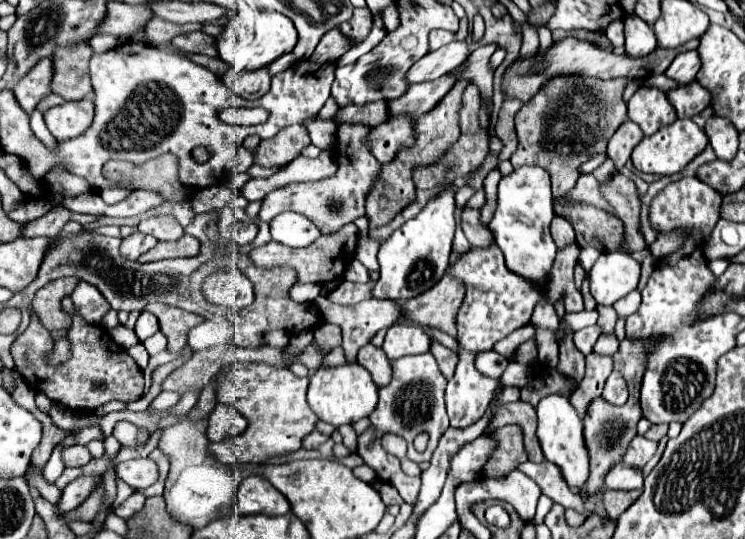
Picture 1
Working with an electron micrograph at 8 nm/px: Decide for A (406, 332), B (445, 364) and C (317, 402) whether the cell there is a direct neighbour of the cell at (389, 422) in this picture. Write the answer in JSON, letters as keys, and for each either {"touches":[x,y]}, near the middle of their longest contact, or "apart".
{"A":{"touches":[410,354]},"B":{"touches":[438,365]},"C":{"touches":[377,402]}}

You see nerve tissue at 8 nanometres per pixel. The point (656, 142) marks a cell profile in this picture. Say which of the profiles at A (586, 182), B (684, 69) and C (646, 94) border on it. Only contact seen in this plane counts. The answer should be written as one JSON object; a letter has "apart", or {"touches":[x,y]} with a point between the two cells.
{"A":"apart","B":"apart","C":{"touches":[660,127]}}

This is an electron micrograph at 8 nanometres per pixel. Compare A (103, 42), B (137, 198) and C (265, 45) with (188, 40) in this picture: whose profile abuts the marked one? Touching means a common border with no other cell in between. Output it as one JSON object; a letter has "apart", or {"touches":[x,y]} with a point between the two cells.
{"A":"apart","B":"apart","C":{"touches":[216,47]}}

